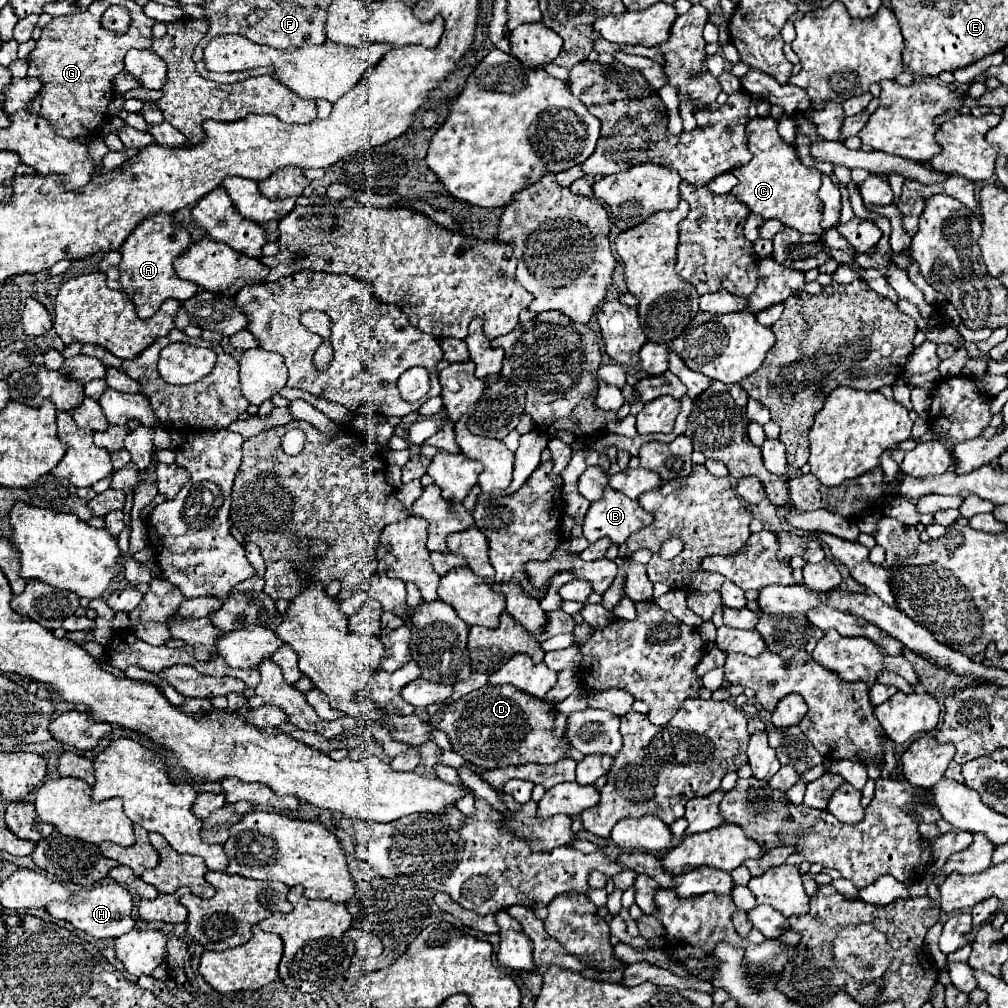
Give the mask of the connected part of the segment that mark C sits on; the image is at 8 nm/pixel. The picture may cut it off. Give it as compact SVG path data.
M754 117L746 123L748 149L752 151L752 161L734 169L738 185L732 189L738 201L742 201L752 213L762 215L764 219L780 219L786 227L792 227L800 233L822 235L822 203L818 199L822 173L814 167L802 165L798 159L796 147L782 141L776 131L776 119L772 117Z

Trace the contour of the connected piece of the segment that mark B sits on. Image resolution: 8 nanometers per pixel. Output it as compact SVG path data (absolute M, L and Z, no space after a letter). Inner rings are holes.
M606 487L602 499L594 501L584 517L584 537L594 543L600 537L608 537L612 543L622 545L634 531L646 527L652 515L644 511L638 501L620 495L612 487Z

